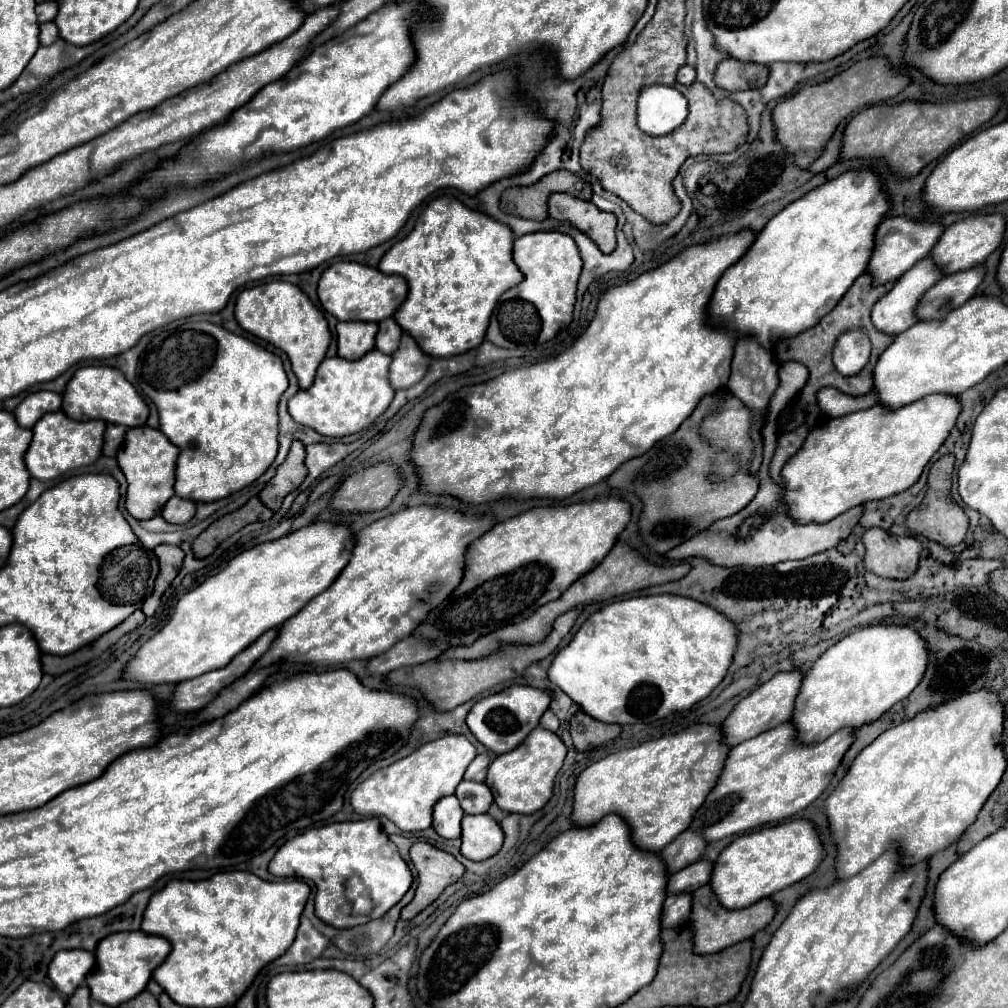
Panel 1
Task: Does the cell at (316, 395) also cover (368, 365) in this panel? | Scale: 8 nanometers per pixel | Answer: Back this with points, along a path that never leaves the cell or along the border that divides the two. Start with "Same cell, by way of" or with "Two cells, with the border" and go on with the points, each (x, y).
Same cell, by way of (334, 402), (344, 390)

